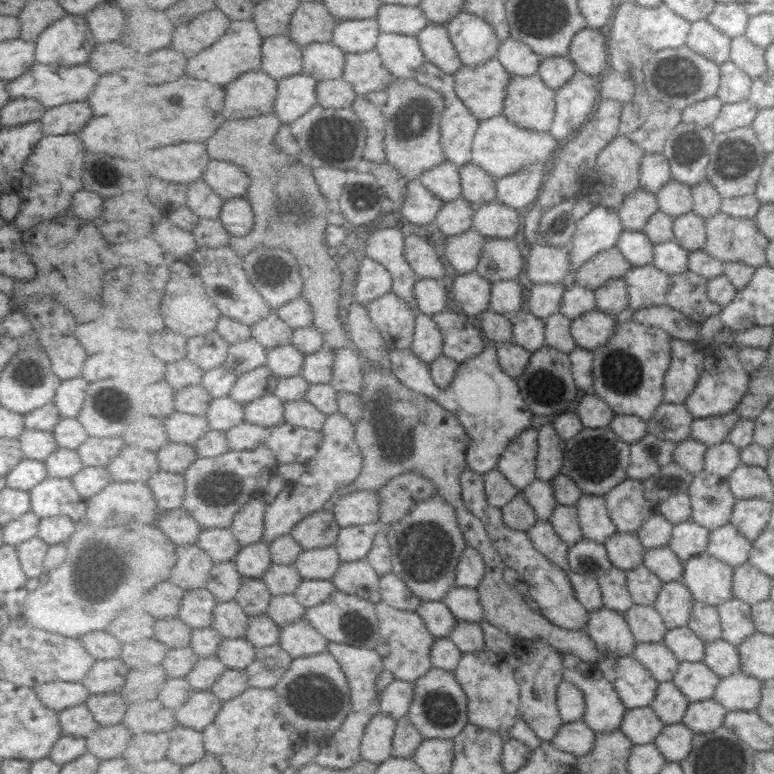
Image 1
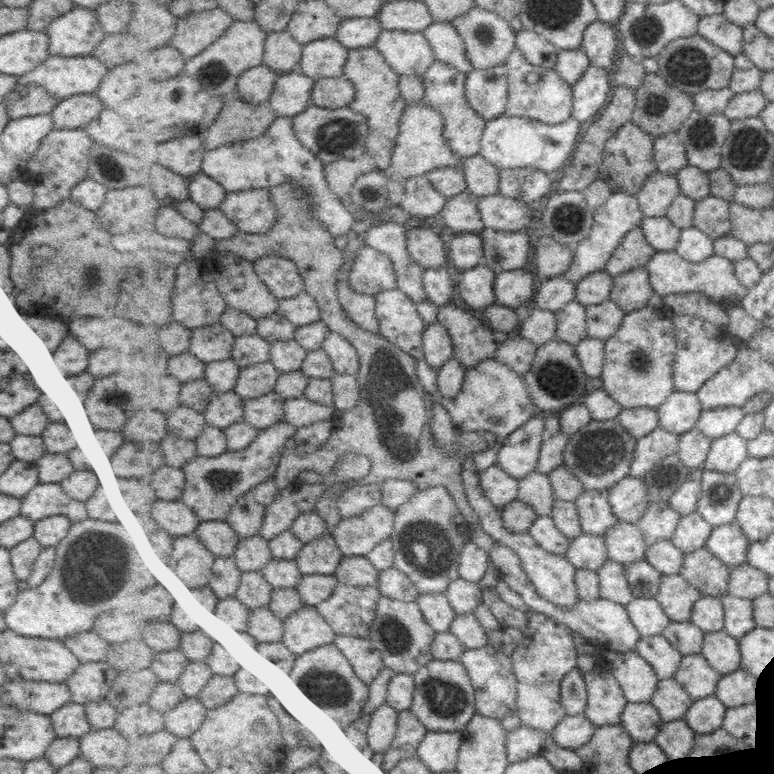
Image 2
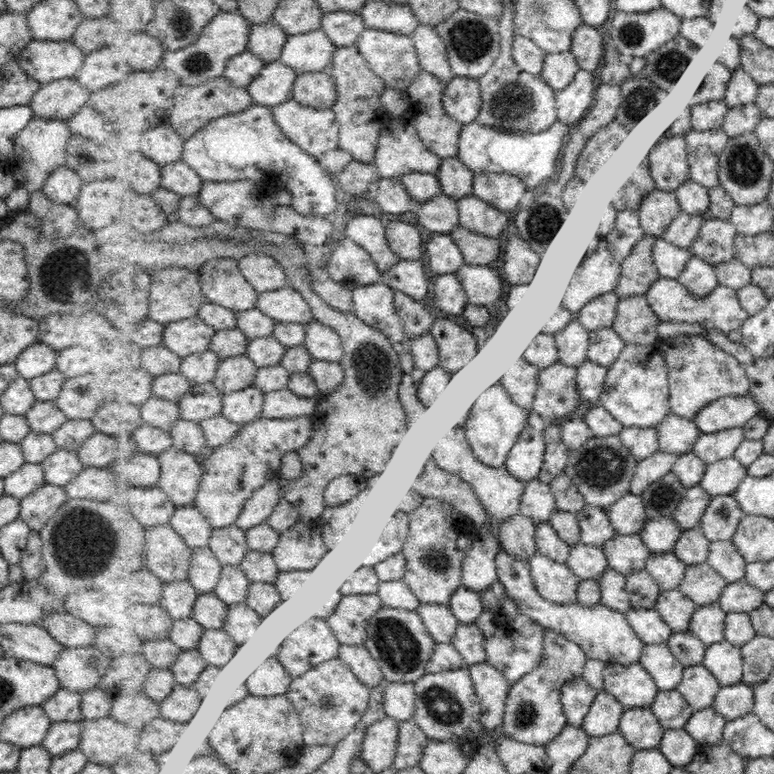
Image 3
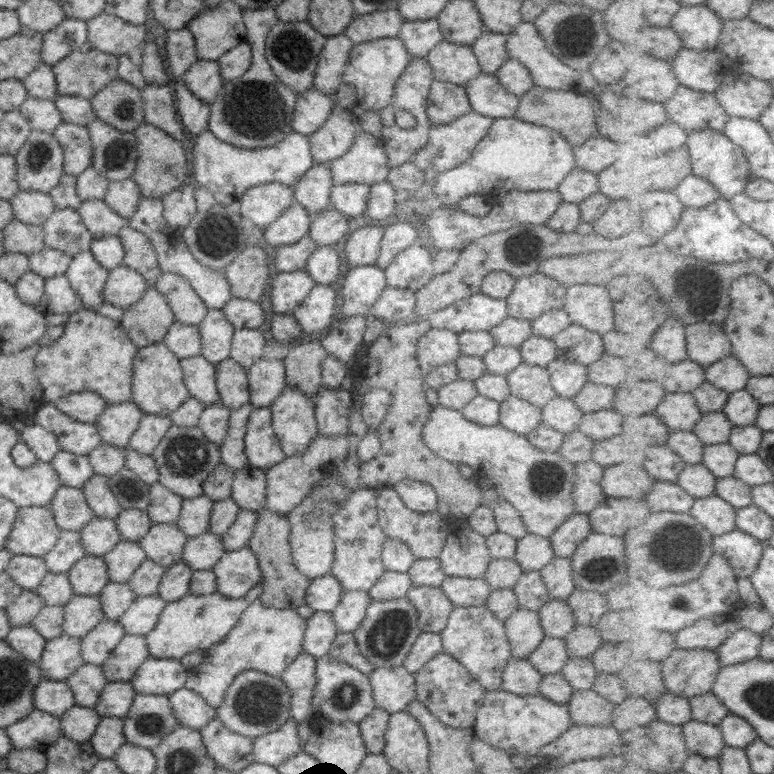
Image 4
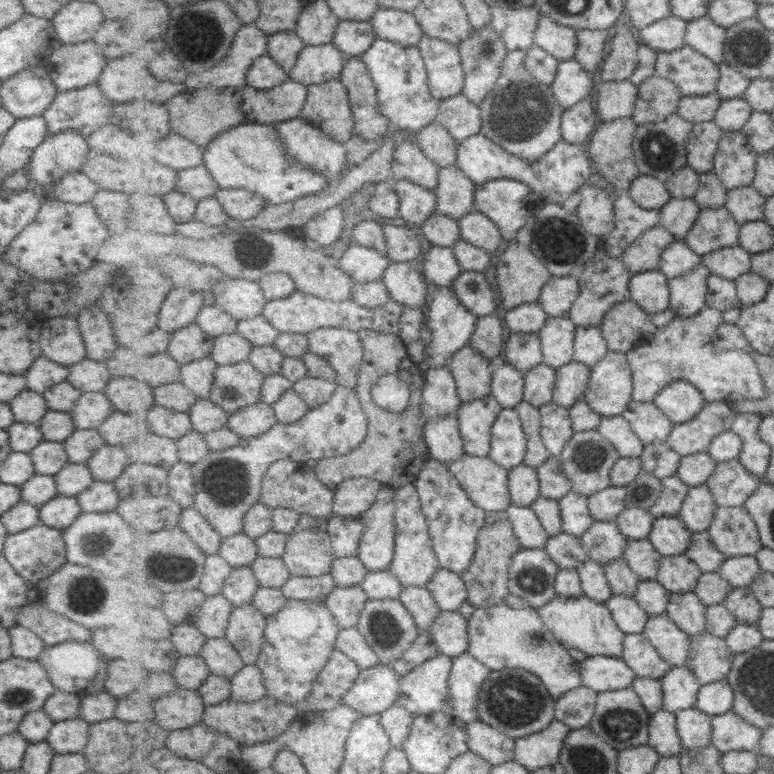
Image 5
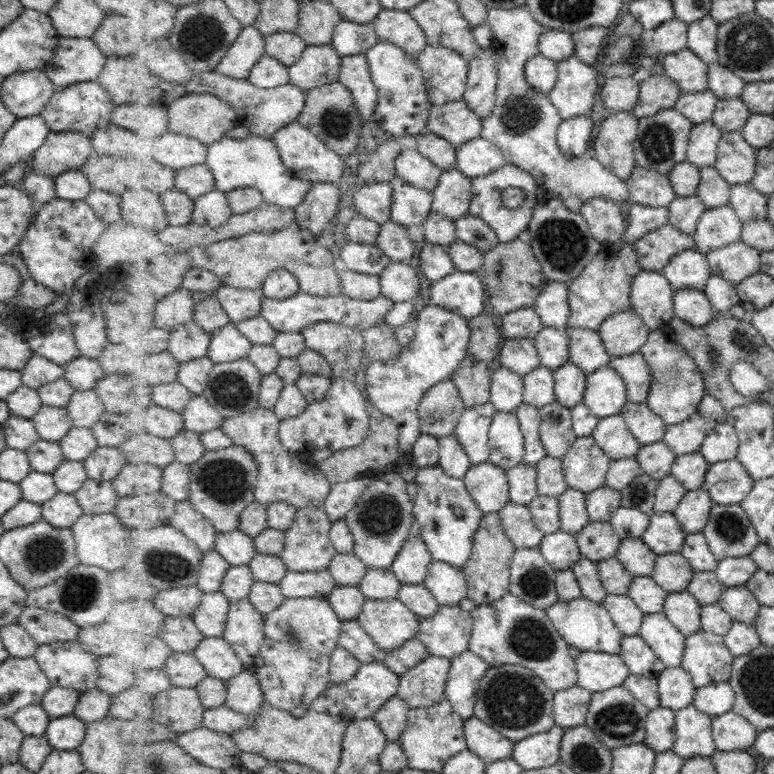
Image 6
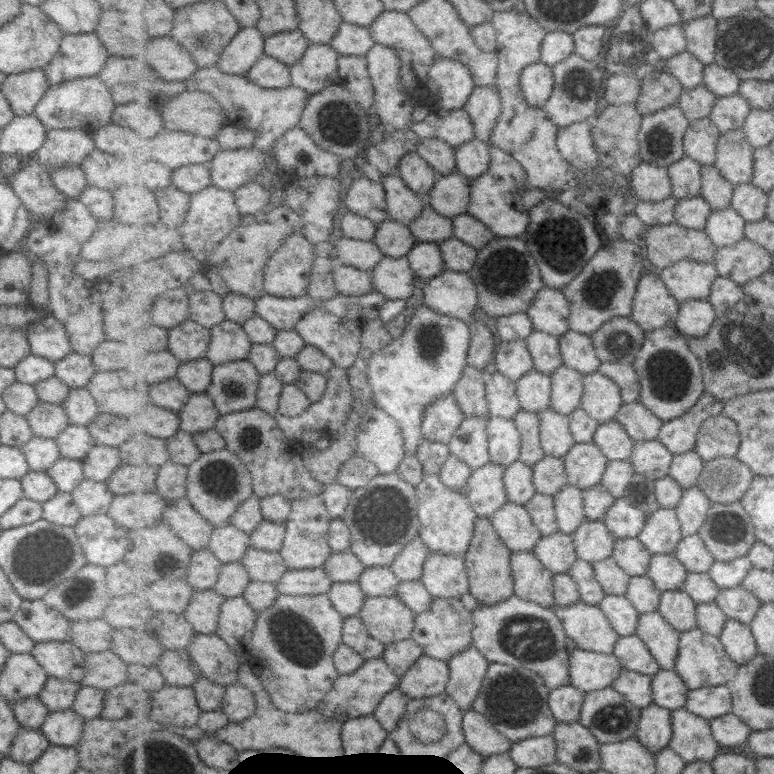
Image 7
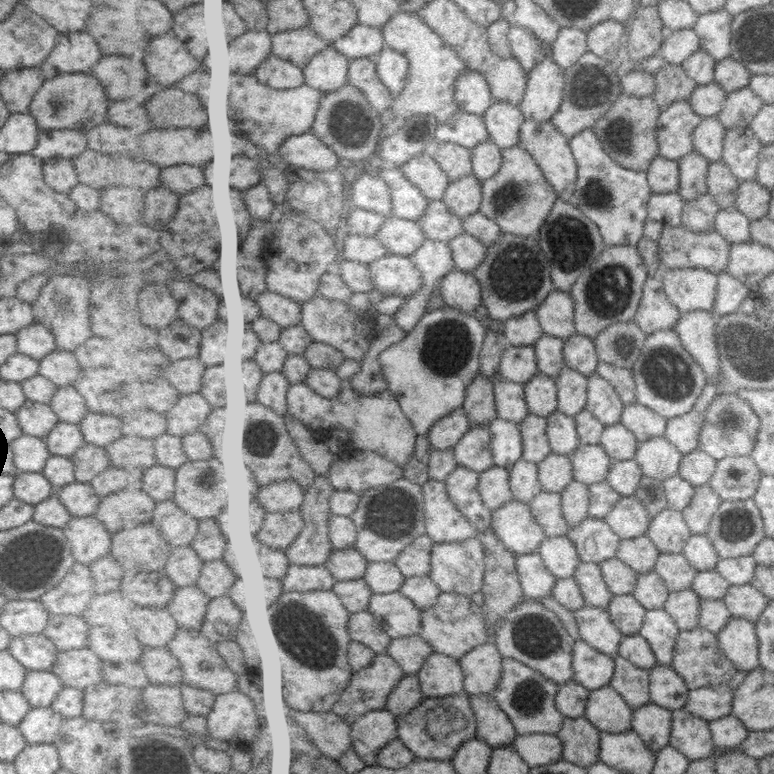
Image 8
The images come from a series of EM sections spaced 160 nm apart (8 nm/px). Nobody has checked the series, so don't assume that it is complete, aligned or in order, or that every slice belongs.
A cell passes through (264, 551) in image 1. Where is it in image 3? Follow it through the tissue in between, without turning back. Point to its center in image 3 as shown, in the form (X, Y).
(231, 545)

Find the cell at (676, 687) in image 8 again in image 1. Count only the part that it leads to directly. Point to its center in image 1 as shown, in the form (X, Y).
(700, 683)

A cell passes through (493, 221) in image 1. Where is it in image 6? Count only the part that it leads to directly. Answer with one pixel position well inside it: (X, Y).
(478, 232)

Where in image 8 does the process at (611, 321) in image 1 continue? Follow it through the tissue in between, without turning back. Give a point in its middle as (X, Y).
(581, 353)

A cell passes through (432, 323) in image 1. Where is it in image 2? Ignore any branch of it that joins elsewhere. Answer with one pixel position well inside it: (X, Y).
(438, 344)

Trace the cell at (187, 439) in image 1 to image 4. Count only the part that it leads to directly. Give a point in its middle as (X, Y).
(604, 424)

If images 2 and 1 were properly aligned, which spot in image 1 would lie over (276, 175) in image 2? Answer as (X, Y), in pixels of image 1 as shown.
(273, 178)

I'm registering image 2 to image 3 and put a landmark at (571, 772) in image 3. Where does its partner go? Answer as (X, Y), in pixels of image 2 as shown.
(565, 760)

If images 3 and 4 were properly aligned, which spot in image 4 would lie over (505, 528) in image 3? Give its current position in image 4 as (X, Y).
(279, 520)

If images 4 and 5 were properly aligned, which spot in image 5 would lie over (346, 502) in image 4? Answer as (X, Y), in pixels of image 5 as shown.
(427, 502)

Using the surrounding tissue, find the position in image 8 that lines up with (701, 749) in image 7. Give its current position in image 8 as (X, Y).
(704, 749)

